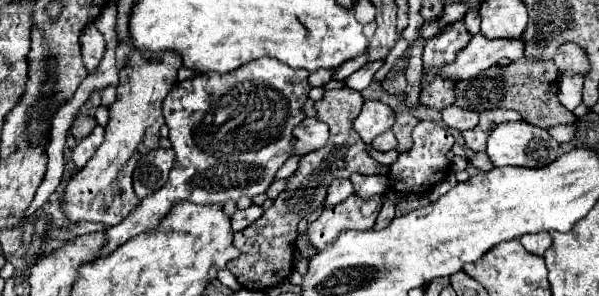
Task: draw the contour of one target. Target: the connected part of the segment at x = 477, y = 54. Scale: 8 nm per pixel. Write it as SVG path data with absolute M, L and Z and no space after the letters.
M475 34L469 44L457 54L457 58L441 68L429 68L421 74L421 88L431 84L435 76L441 76L443 80L469 80L477 76L479 72L495 66L501 58L519 60L523 56L521 40L489 40L483 34Z

